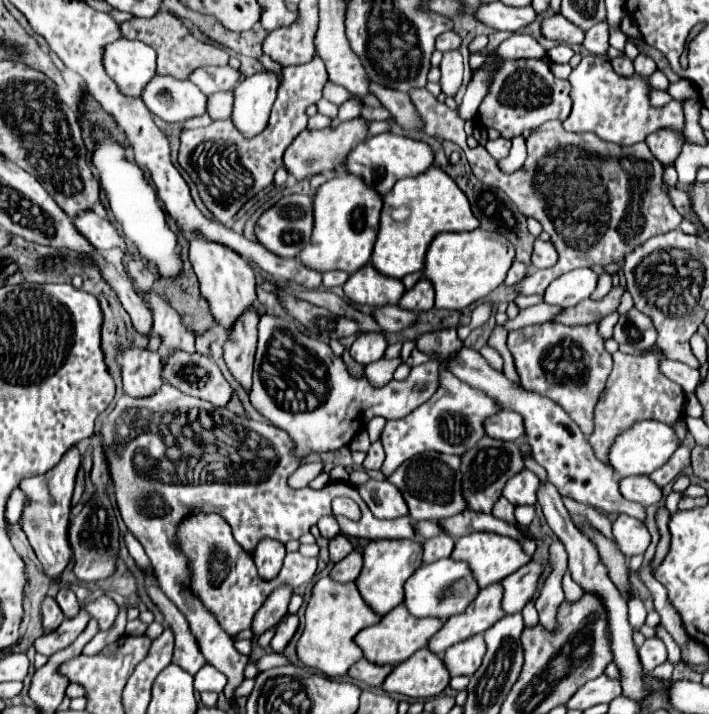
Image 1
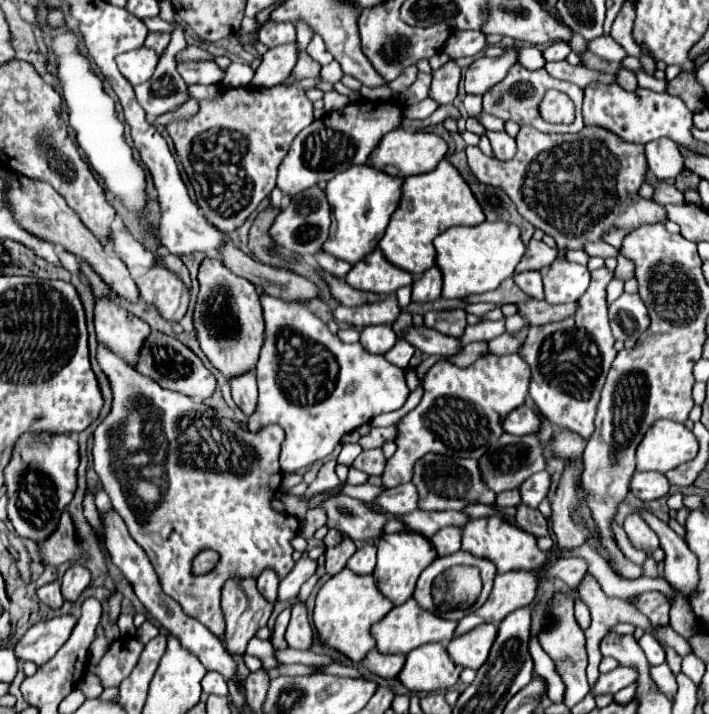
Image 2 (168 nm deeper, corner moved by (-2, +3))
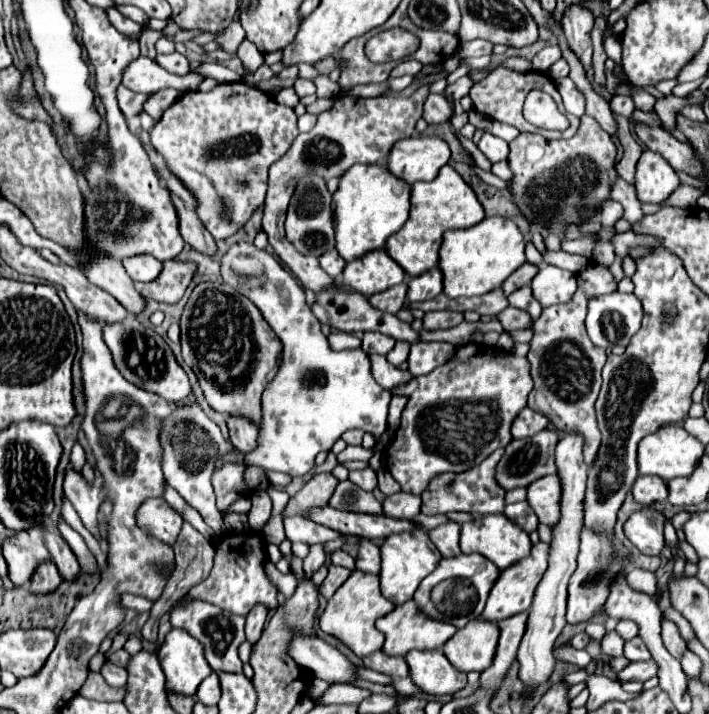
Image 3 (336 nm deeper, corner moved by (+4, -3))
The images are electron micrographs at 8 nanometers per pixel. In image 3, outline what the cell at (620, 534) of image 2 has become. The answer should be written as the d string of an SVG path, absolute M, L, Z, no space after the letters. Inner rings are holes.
M634 568L628 572L628 584L634 588L634 590L644 590L646 594L656 594L656 576L648 570L642 570L642 568Z

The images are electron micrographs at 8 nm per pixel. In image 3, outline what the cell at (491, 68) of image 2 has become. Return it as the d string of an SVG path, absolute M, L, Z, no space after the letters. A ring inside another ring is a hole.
M466 74L466 76L462 76L462 78L458 78L452 86L448 86L446 88L446 92L454 98L454 100L460 100L462 96L466 96L468 92L470 92L470 88L474 86L474 80L470 80L470 74Z

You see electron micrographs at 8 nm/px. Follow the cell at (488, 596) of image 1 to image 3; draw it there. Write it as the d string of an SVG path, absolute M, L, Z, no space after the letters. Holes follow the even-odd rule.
M538 542L536 546L532 546L532 554L528 558L524 558L524 560L512 564L510 568L506 568L504 572L500 572L500 578L496 580L494 588L490 590L486 608L480 614L480 618L488 620L488 622L500 622L500 620L506 620L514 614L526 612L532 604L532 596L534 596L538 582L540 582L542 574L546 572L546 566L548 566L548 544Z

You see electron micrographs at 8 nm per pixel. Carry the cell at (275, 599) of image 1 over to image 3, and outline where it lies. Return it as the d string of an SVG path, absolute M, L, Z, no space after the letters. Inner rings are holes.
M314 544L314 546L310 546L310 554L306 556L306 560L304 560L304 574L310 578L322 564L326 562L326 554L324 554L324 550L322 550L322 544Z

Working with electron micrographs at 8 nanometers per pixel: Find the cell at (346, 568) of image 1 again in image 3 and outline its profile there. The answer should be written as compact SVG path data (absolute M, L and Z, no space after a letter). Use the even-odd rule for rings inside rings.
M364 540L358 550L356 558L356 570L368 572L368 574L378 574L380 572L380 548L372 544L370 540Z

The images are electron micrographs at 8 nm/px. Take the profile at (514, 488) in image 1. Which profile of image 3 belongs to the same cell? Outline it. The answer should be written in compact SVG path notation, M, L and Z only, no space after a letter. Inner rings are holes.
M556 474L538 478L528 486L528 496L526 496L530 508L536 512L538 520L552 526L556 518L560 516L558 512L558 502L560 502L560 482Z

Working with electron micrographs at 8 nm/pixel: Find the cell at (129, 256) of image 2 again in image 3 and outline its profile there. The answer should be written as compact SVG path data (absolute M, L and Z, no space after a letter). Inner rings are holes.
M138 254L138 256L132 256L132 258L124 258L122 264L124 264L128 276L132 280L140 280L140 282L150 282L162 270L162 262L156 260L154 256L148 256L148 254Z

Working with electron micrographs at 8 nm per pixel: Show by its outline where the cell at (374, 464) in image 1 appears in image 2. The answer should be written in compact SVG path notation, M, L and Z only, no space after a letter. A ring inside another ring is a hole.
M376 448L376 450L364 450L364 452L352 462L352 466L354 466L356 470L366 472L368 476L382 476L384 466L386 466L386 458L384 458L384 454L382 454L380 448Z

